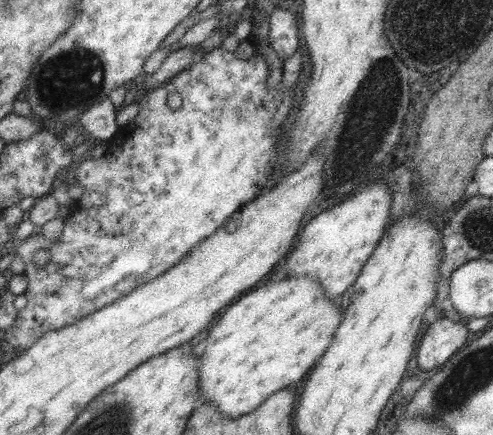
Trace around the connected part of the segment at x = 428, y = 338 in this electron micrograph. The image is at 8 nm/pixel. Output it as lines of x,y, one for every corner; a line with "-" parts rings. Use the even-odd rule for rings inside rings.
442,317
437,322
429,323
415,352
417,366
421,370
437,370
451,354
463,347
467,336
469,330
459,321

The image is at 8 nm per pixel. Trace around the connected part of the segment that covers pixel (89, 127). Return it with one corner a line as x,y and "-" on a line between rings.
101,98
97,104
81,112
75,123
79,123
87,131
89,141
108,143
118,130
115,122
118,114
116,109
109,98

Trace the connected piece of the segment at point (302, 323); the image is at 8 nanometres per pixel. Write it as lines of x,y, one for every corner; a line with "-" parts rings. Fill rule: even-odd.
309,276
285,277
238,297
204,339
205,349
198,355
199,400
215,404
225,418
253,412
273,392
293,387
304,377
331,344
342,316
338,301
327,302
321,286

